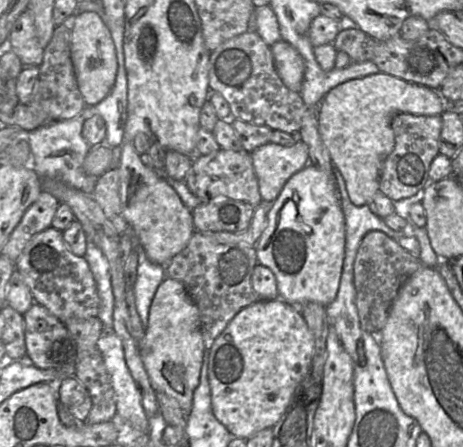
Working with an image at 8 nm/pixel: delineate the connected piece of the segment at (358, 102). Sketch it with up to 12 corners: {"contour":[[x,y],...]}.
{"contour":[[384,72],[317,107],[355,206],[379,190],[393,117],[441,116],[430,88]]}

